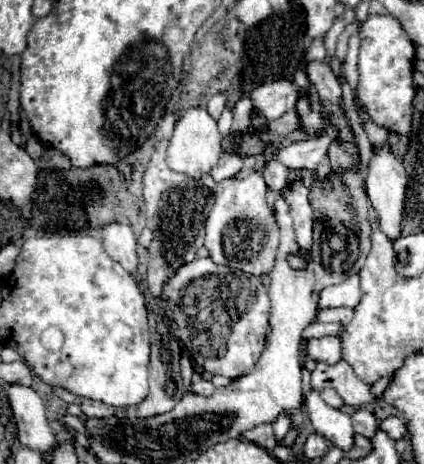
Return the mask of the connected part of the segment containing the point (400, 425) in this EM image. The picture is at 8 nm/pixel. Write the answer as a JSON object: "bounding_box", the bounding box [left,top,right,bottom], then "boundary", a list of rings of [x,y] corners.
{"bounding_box":[379,416,407,440],"boundary":[[[389,416],[389,418],[381,420],[379,428],[381,428],[381,430],[385,430],[393,440],[399,440],[399,438],[403,438],[403,436],[407,434],[405,422],[403,422],[401,418],[397,418],[397,416]]]}

